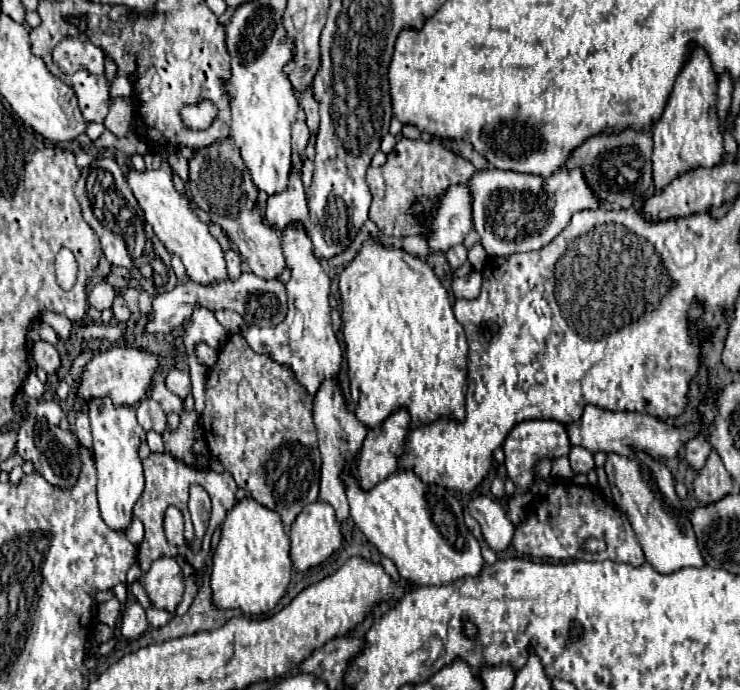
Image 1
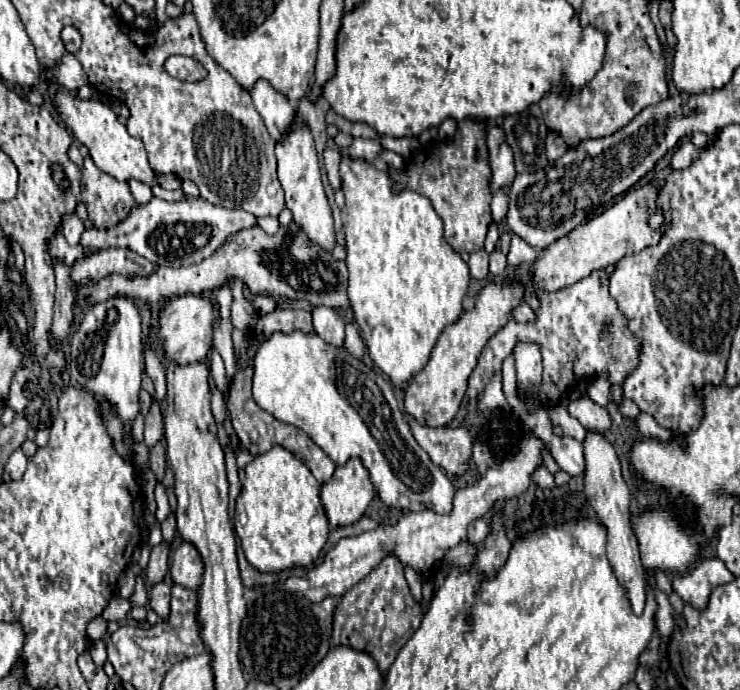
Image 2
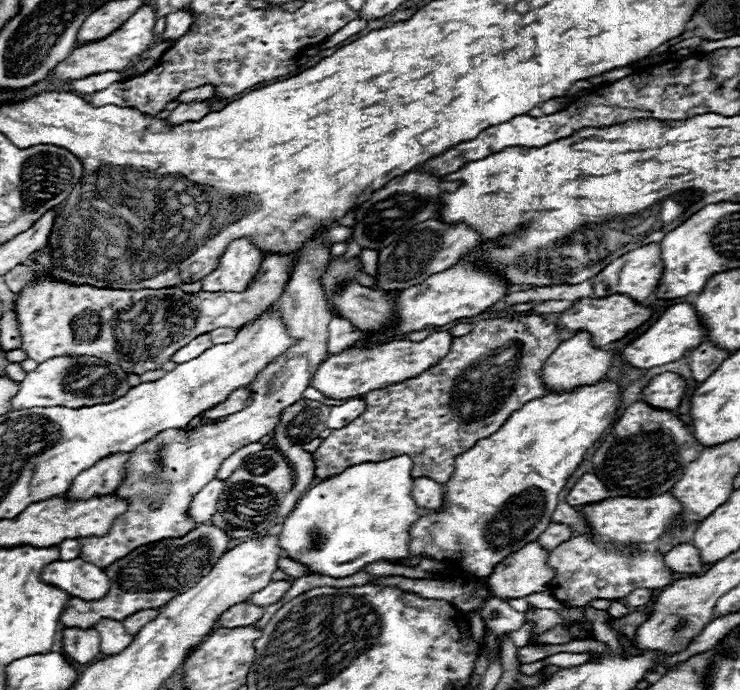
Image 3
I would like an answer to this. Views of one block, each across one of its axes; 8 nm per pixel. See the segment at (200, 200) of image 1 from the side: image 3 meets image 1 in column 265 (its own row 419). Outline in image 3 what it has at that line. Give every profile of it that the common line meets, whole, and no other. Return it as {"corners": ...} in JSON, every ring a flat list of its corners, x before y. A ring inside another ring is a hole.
{"corners":[[318,236,316,240,310,240,300,252,302,258,284,294,280,296,280,310,288,332,294,338,300,338,300,342,280,354,256,376,256,380,250,384,252,404,244,410,230,414,226,420,200,424,190,430,172,430,158,434,132,452,132,458,124,464,126,478,114,490,118,498,124,498,128,502,128,510,120,514,116,522,112,522,112,528,106,536,78,538,82,546,80,558,84,558,84,562,106,568,142,544,150,544,162,538,178,538,190,532,196,522,188,516,188,506,192,498,200,492,200,488,214,480,222,460,238,448,250,442,258,442,264,434,272,434,282,410,302,398,302,392,308,388,312,374,328,358,326,340,332,314,326,306,318,282,324,266,328,264,330,250,322,246,322,236]]}

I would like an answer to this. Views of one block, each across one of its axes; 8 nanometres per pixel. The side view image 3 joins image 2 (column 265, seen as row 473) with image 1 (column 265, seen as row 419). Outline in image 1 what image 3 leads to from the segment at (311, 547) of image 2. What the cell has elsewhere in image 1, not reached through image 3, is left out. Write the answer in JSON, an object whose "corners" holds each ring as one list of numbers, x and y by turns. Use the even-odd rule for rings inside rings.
{"corners":[[252,498,240,500,222,524,222,536,212,556,212,604,214,608,240,608,250,616,266,616,284,596,292,576,290,540,280,516]]}

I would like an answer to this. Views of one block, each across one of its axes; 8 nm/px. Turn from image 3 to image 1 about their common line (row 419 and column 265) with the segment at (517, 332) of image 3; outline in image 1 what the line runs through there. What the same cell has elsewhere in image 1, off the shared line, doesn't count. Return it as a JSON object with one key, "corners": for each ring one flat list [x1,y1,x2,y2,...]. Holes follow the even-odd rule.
{"corners":[[230,336,226,340,224,348,218,354,216,370,218,376,208,376,206,408,200,416,210,456,220,460,224,470,234,476,238,488,244,488,264,508,272,508,274,512,278,512,282,524,290,528,304,506,318,500,320,452,312,420,314,398,294,380,294,374,288,368,276,364,268,356,252,352,242,336]]}

